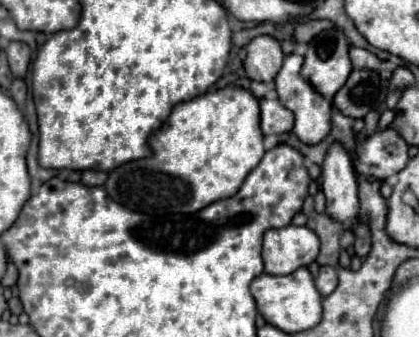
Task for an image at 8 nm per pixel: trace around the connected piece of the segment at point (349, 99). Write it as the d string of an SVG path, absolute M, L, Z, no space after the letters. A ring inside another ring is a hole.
M353 69L347 83L337 91L333 107L347 117L365 117L379 101L381 79L377 71Z

